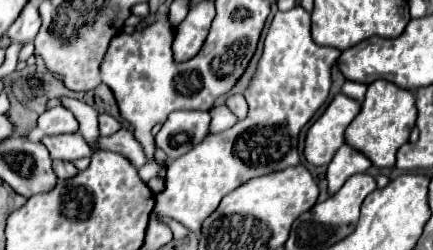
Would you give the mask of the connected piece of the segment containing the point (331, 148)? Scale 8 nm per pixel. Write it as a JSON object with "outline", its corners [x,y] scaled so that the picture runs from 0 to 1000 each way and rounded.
{"outline":[[[783,372],[760,412],[751,452],[718,500],[704,556],[704,628],[723,660],[760,660],[769,620],[797,572],[792,532],[801,500],[829,460],[829,404]]]}

